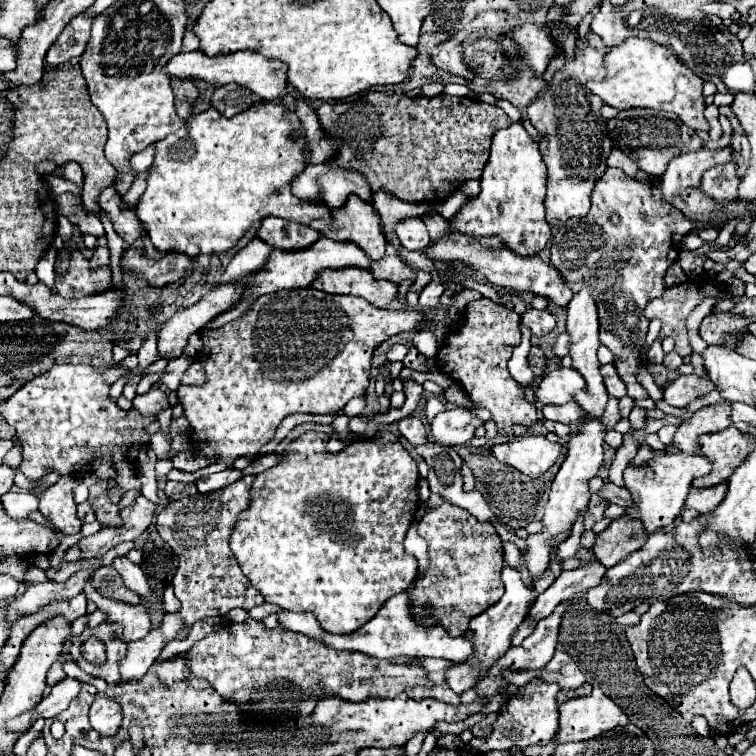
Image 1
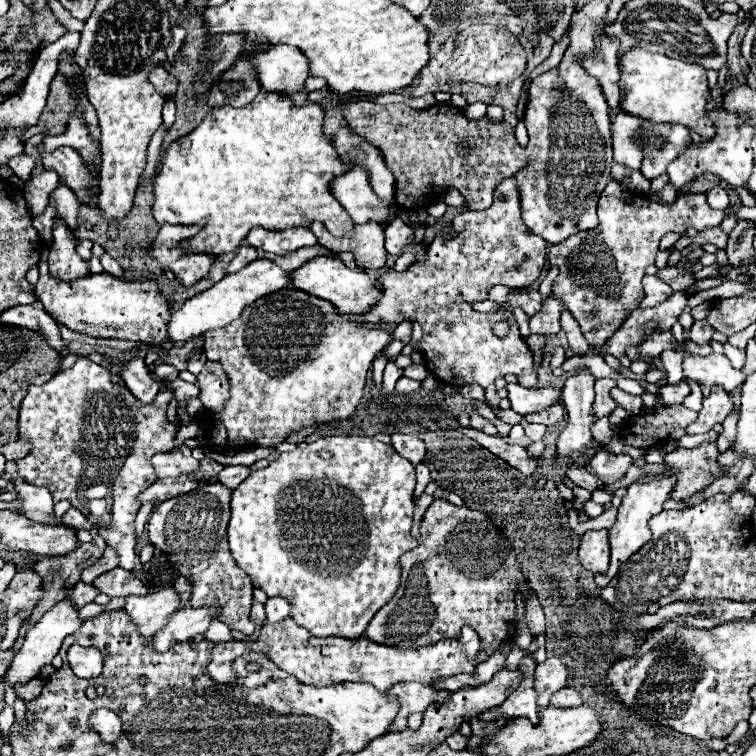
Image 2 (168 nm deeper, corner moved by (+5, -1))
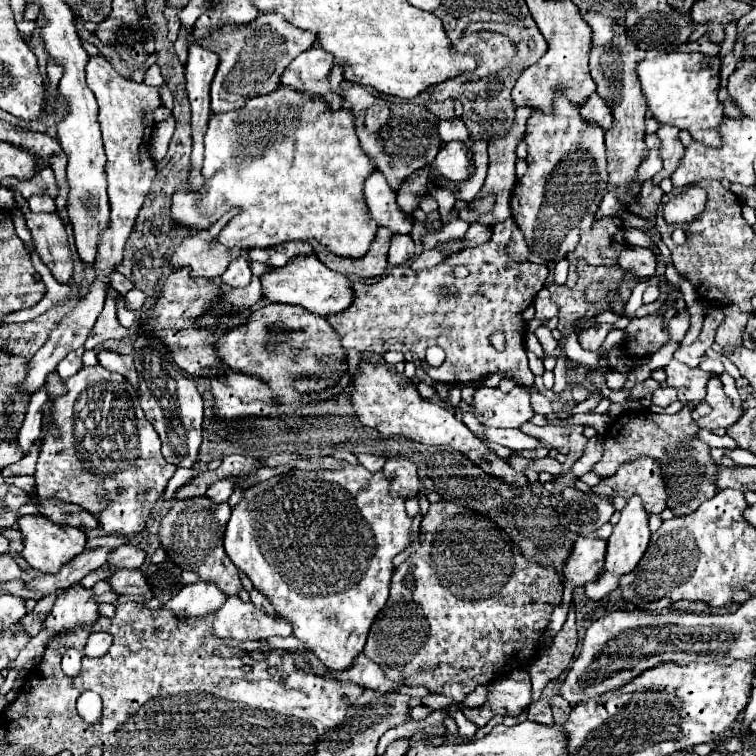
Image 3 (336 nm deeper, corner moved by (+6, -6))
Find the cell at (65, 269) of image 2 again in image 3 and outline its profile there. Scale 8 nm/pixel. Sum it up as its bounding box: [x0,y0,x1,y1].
[15,193,73,283]

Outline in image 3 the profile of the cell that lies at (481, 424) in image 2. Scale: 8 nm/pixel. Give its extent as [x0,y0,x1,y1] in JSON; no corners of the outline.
[485,429,539,453]

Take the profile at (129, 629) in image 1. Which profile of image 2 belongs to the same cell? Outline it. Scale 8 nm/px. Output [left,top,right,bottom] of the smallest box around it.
[124,588,178,636]

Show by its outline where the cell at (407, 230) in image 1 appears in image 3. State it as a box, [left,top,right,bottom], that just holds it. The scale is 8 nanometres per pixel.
[387,235,415,267]

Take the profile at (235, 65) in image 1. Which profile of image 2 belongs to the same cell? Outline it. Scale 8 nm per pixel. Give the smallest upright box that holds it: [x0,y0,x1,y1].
[232,42,308,106]

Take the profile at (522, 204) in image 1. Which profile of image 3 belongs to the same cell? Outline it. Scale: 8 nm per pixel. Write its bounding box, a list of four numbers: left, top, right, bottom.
[327,219,547,385]

